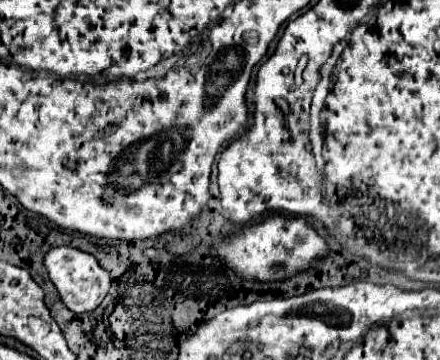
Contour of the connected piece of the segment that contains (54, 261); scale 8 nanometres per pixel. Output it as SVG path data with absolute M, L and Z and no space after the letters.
M56 247L56 249L46 253L44 265L46 265L48 275L50 275L52 283L56 285L64 305L74 313L88 313L88 311L96 309L110 291L112 283L110 283L108 271L104 271L104 267L100 267L100 263L96 261L94 255L84 253L80 249Z

